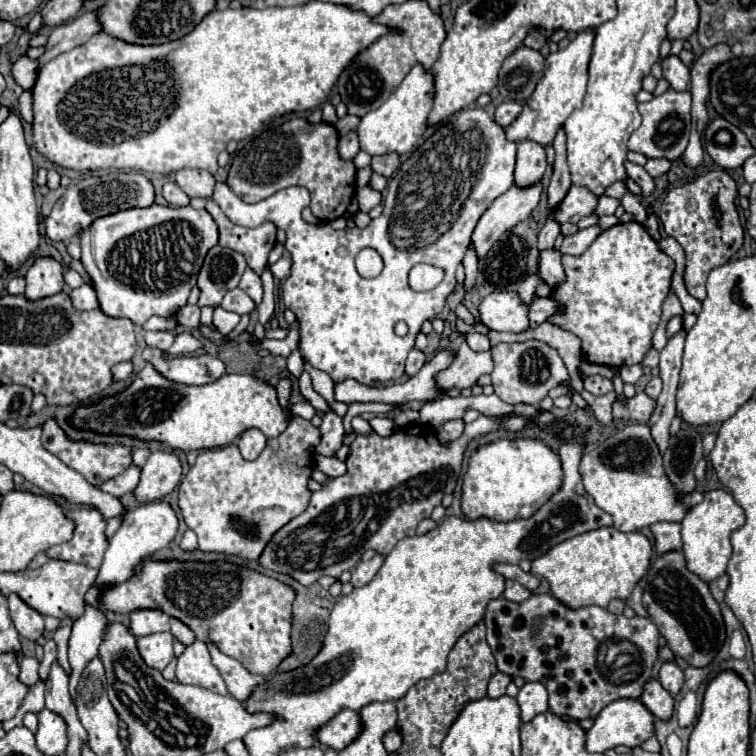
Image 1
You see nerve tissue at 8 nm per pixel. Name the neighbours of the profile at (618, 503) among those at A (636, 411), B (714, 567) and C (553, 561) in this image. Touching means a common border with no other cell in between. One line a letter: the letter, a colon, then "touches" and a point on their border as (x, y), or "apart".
A: touches (636, 421)
B: touches (692, 507)
C: touches (624, 531)

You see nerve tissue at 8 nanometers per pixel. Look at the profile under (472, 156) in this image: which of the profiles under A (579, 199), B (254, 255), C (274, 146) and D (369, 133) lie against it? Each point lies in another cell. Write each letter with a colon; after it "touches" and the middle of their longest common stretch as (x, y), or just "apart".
A: apart
B: touches (238, 224)
C: touches (271, 195)
D: touches (413, 149)

